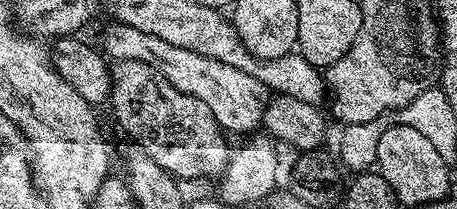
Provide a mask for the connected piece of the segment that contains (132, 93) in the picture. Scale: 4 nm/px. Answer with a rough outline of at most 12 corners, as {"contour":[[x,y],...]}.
{"contour":[[112,65],[117,124],[180,181],[220,177],[211,110],[155,66]]}

